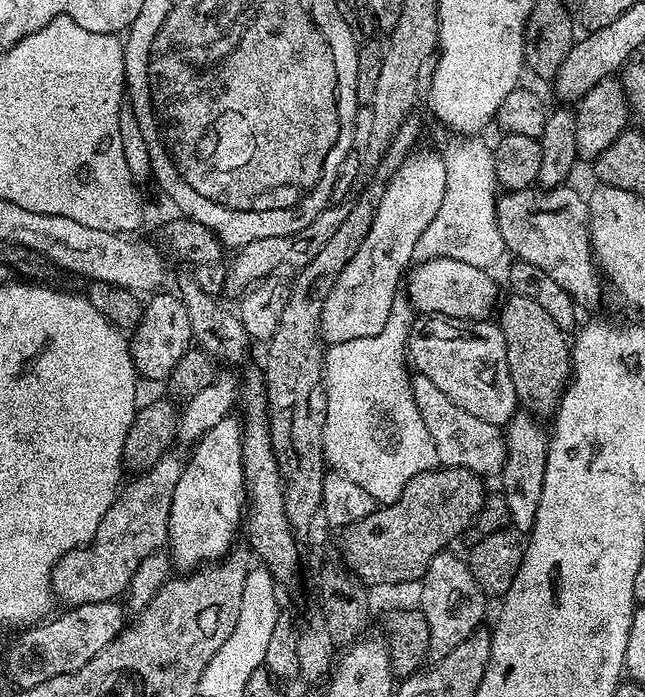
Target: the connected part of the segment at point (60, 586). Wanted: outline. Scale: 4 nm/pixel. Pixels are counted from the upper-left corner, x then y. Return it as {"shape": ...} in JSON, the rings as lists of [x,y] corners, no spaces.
{"shape":[[[175,454],[163,456],[149,472],[137,475],[121,487],[116,501],[106,510],[89,544],[70,550],[52,569],[54,596],[64,606],[116,600],[128,590],[134,572],[150,554],[161,551],[168,542],[170,502],[174,486],[182,478],[184,460]]]}

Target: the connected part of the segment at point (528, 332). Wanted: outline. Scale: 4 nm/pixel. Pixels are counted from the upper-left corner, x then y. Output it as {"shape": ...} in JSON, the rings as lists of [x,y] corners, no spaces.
{"shape":[[[515,294],[509,295],[509,297],[505,304],[503,301],[499,305],[498,323],[504,332],[506,362],[510,370],[510,378],[516,387],[519,403],[527,411],[540,418],[551,417],[560,403],[560,394],[564,391],[572,375],[572,349],[569,337],[560,329],[558,322],[554,322],[554,318],[550,318],[550,314],[546,314],[546,310],[542,310],[542,306],[538,302],[534,302],[534,298]]]}

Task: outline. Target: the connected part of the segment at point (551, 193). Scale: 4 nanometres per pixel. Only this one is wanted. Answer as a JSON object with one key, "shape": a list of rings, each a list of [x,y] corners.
{"shape":[[[533,186],[531,188],[523,188],[517,192],[505,191],[496,202],[496,217],[498,218],[498,230],[502,230],[502,238],[504,239],[504,247],[517,260],[525,260],[530,262],[530,266],[538,266],[538,270],[543,270],[545,274],[550,274],[550,278],[554,278],[554,282],[558,282],[558,286],[562,286],[562,290],[566,290],[572,295],[577,305],[596,304],[600,300],[600,280],[602,284],[602,273],[592,254],[592,233],[590,231],[590,221],[588,218],[588,201],[582,195],[572,189],[572,186],[561,186],[558,188],[541,188]]]}

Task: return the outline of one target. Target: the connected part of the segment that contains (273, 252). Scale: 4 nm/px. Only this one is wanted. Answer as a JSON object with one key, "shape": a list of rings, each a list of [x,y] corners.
{"shape":[[[344,202],[329,203],[327,208],[320,211],[318,218],[314,218],[314,222],[310,222],[310,226],[304,228],[302,234],[258,238],[254,242],[244,245],[233,255],[236,257],[227,265],[227,276],[223,291],[225,293],[233,292],[236,298],[240,298],[253,286],[277,273],[274,271],[282,267],[283,264],[292,268],[291,270],[305,268],[310,262],[314,262],[315,256],[322,251],[322,246],[326,246],[327,240],[338,231],[338,225],[346,218],[348,209],[349,205]]]}

